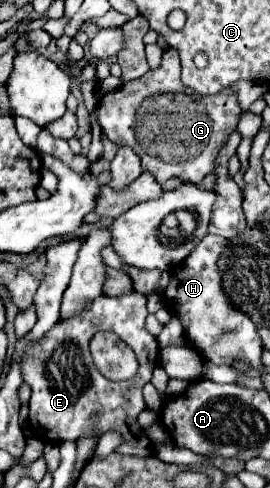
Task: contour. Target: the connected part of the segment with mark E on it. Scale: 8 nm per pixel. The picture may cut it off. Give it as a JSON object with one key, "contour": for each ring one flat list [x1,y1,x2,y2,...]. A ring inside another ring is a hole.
{"contour":[[140,293,122,297,96,297,76,319,68,323,58,323,32,355,26,359,24,379,32,387,30,397,30,425,44,441,76,441,82,433,96,429,98,435,104,431,120,431,124,443,116,449,122,455,148,457,154,453,154,445,148,441,144,431,138,427,136,417,146,407,142,397,144,383,150,381,152,369,158,363,158,343,146,331,146,297],[98,331,114,331,124,343,132,347,138,359,138,373,128,381,108,381,92,365,88,351,88,341],[66,365,74,365,74,375,70,375],[92,419,92,421,90,421]]}

